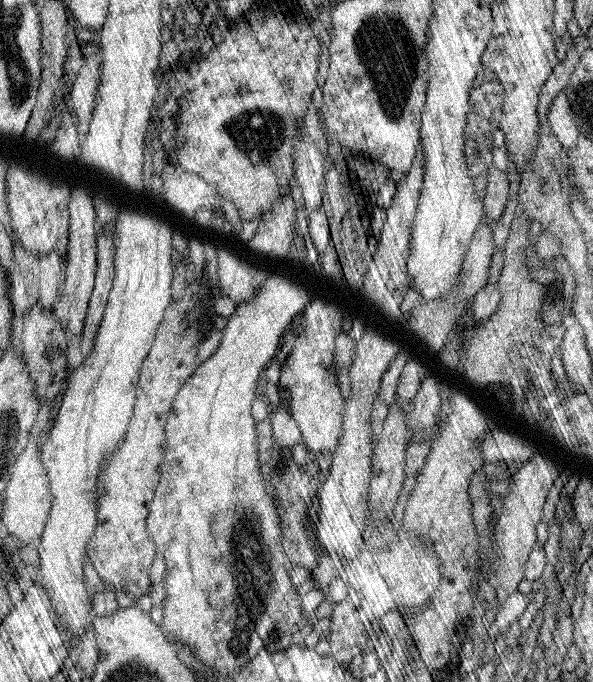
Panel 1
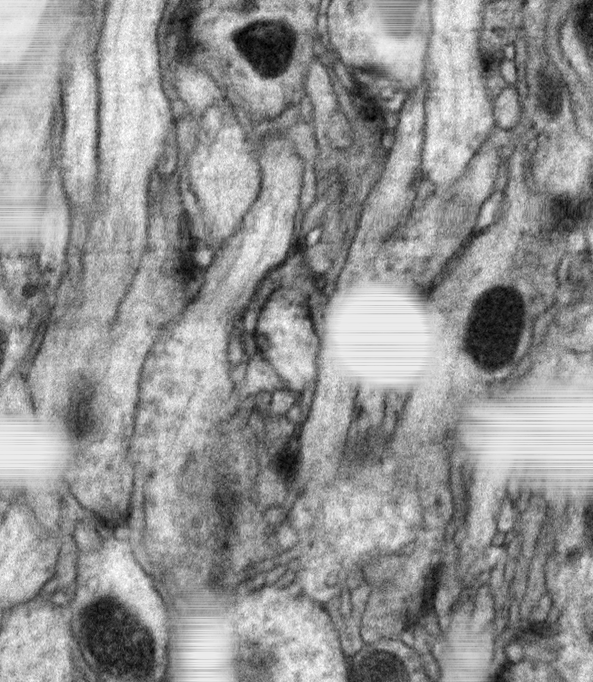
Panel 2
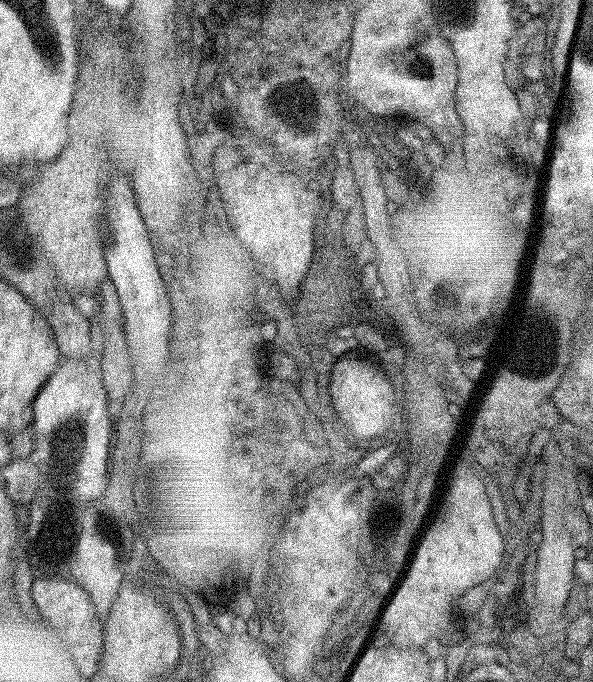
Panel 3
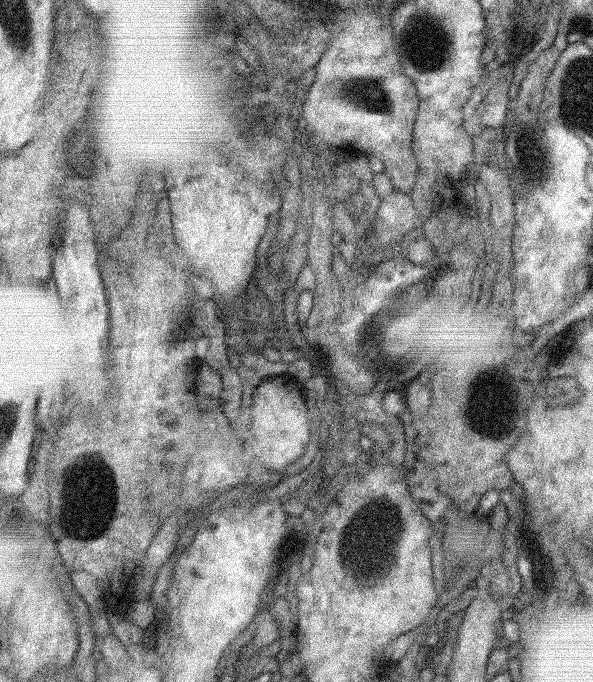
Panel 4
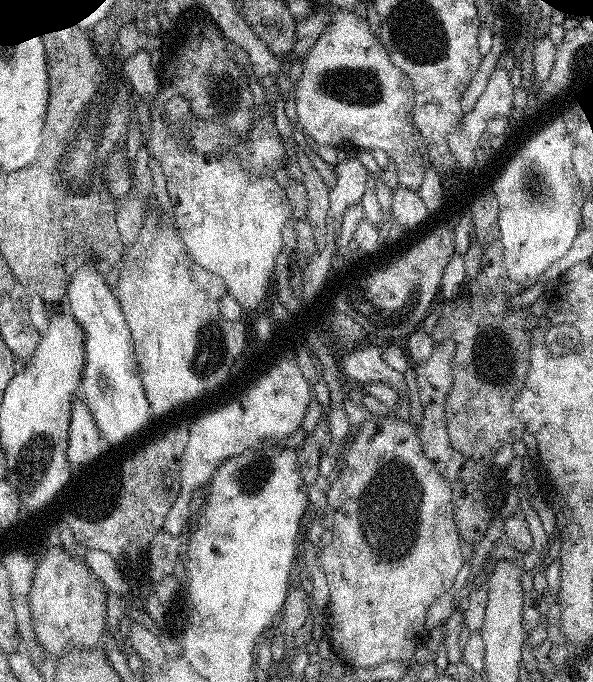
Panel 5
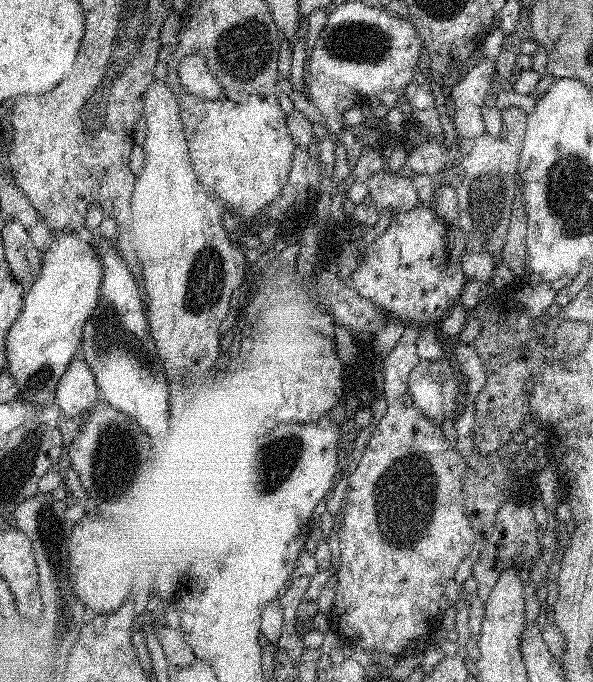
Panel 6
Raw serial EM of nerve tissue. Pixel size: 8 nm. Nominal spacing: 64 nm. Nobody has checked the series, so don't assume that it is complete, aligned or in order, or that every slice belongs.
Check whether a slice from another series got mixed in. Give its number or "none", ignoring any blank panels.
none

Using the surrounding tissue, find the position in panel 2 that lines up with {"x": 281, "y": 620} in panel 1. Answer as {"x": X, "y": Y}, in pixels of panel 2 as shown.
{"x": 257, "y": 558}

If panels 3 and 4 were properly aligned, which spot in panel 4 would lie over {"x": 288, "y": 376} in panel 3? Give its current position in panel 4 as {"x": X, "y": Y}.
{"x": 214, "y": 394}

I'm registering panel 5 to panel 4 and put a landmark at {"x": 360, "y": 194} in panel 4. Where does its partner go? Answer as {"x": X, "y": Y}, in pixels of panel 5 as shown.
{"x": 368, "y": 193}

